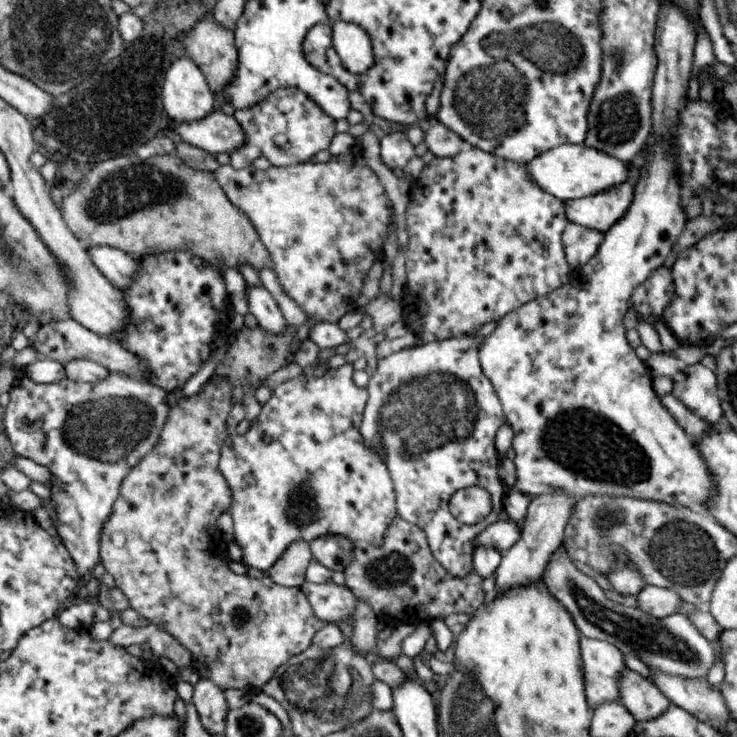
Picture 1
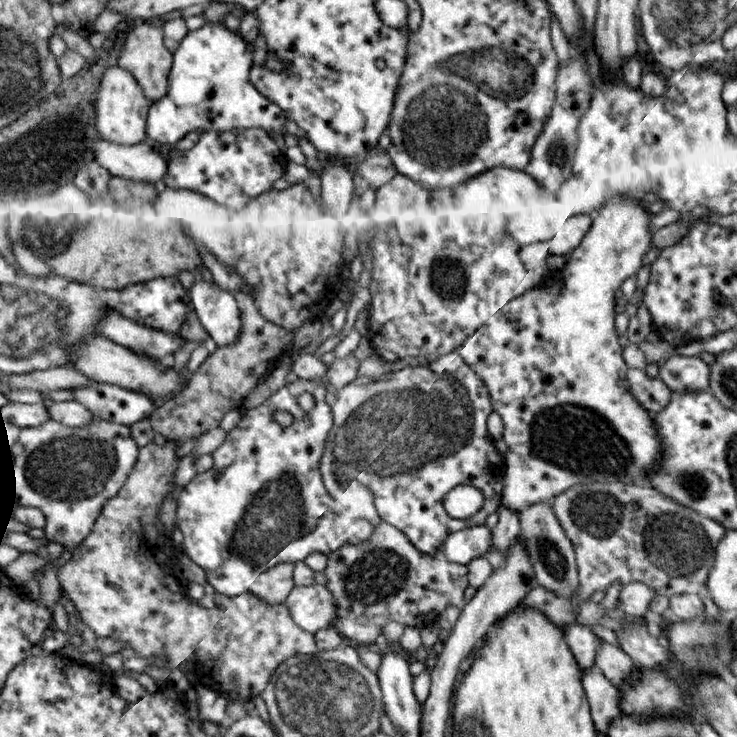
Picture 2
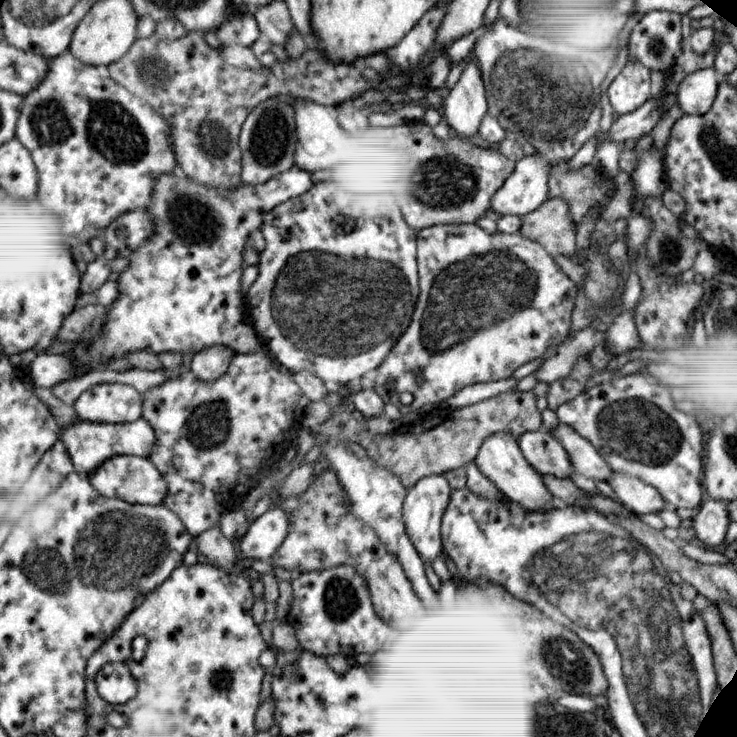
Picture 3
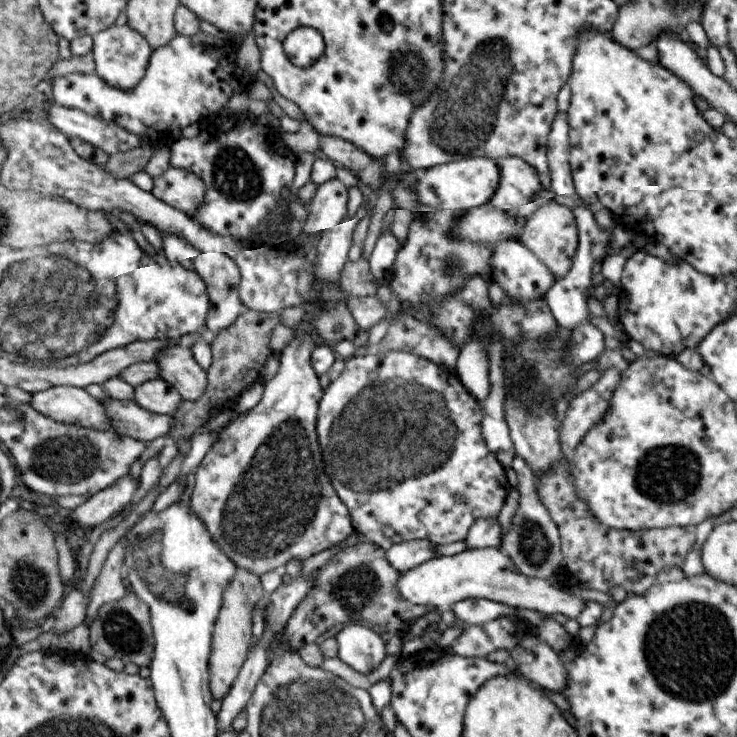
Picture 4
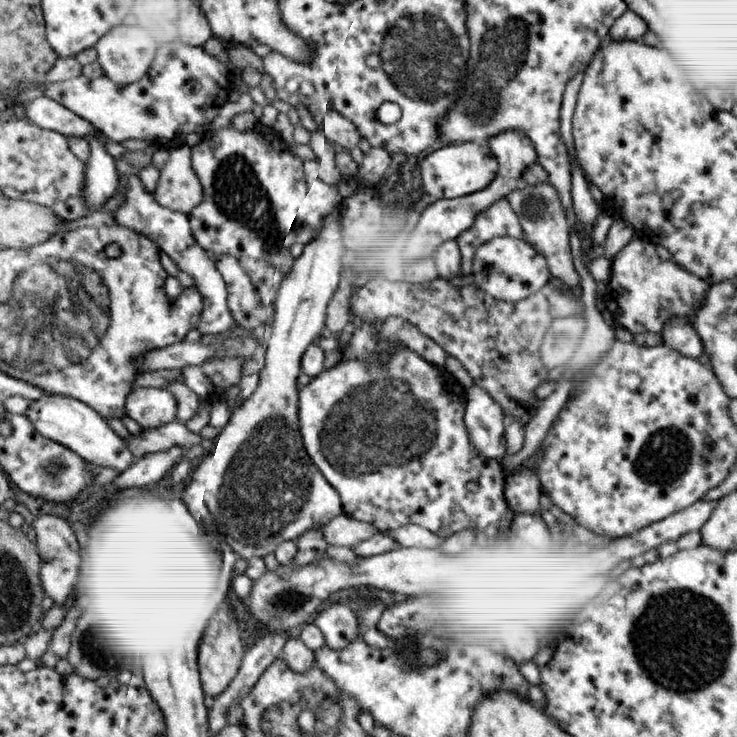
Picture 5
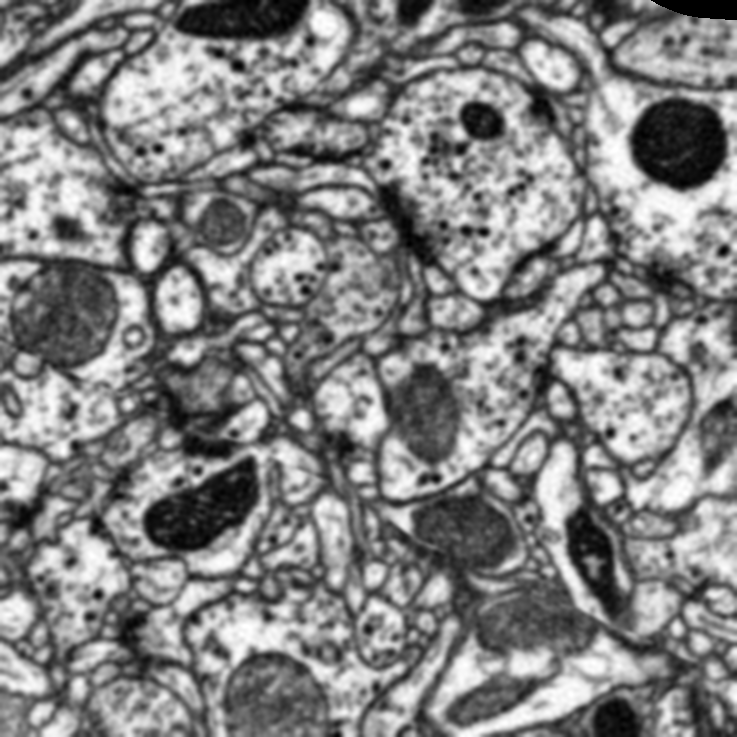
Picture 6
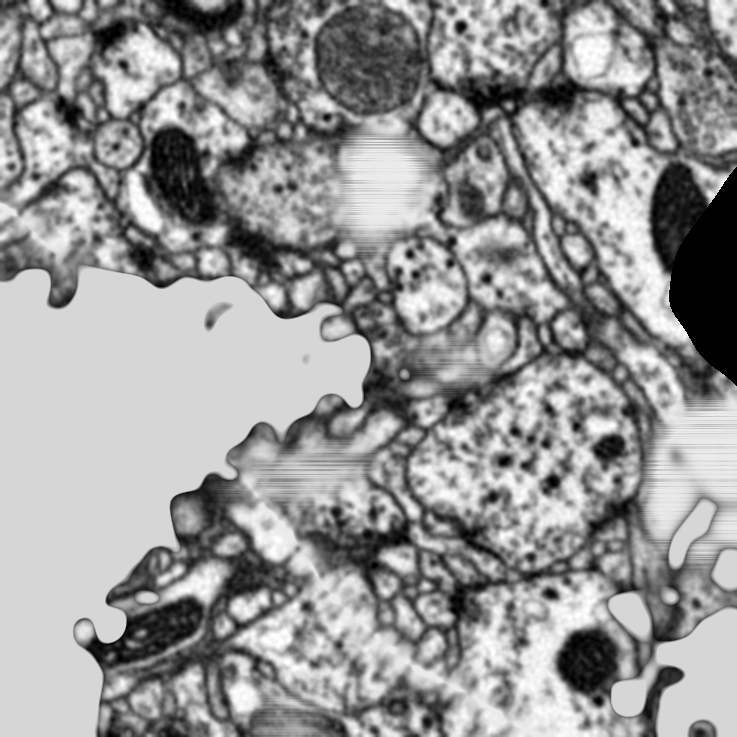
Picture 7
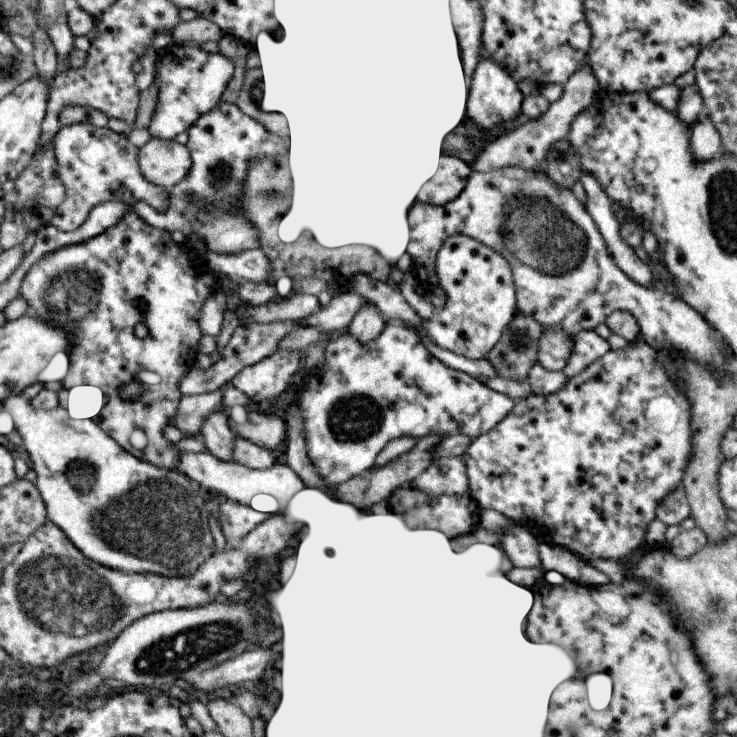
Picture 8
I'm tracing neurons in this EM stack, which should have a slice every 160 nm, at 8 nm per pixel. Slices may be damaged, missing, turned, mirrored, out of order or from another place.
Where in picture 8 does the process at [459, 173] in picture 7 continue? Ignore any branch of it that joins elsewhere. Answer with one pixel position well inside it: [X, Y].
[525, 147]

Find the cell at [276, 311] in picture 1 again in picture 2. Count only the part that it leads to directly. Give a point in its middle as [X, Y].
[217, 309]

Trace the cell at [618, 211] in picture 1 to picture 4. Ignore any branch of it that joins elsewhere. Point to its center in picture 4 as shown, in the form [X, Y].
[519, 181]

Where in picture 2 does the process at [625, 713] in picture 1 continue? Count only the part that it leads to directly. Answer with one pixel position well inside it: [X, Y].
[604, 700]

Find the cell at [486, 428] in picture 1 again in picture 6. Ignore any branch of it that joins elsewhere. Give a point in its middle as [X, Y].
[455, 397]

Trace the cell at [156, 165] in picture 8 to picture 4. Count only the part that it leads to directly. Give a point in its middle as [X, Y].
[180, 189]

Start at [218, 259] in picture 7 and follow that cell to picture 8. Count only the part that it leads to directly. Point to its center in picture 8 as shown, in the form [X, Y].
[253, 265]

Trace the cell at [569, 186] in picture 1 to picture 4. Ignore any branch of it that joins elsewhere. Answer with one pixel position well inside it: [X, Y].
[464, 184]

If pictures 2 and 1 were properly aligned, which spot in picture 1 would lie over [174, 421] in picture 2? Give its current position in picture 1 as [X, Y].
[202, 387]

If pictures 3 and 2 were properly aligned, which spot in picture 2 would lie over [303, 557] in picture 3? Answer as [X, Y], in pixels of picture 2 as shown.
[284, 207]

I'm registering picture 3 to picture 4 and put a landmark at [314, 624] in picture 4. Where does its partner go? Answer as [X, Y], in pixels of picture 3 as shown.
[499, 171]

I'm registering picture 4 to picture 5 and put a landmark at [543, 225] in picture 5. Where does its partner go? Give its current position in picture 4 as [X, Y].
[549, 233]

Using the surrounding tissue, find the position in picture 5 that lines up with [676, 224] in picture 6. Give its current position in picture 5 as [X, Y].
[598, 649]

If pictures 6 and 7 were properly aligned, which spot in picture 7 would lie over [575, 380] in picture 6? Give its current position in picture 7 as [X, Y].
[346, 576]

